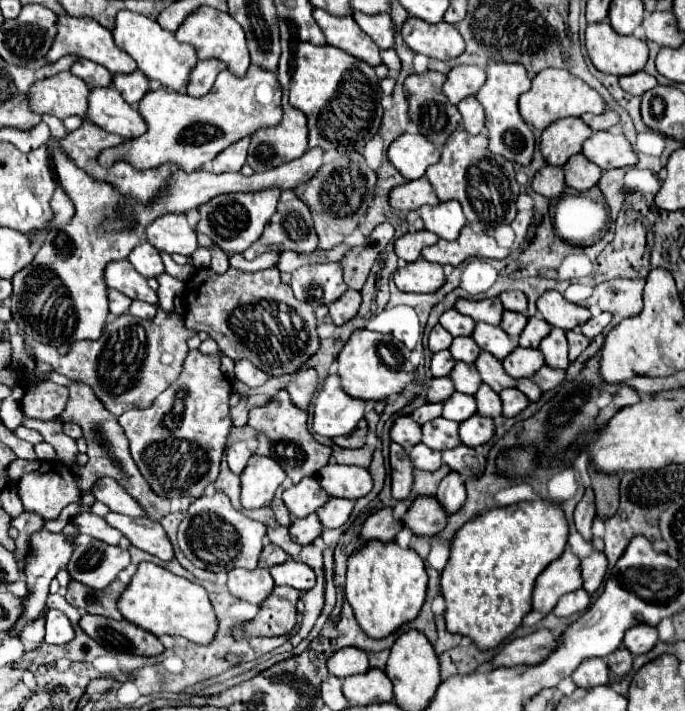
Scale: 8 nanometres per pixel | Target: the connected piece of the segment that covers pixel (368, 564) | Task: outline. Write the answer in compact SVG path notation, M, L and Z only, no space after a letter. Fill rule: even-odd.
M367 540L347 558L347 582L345 596L353 606L355 618L363 632L371 638L385 638L401 624L411 622L425 600L427 572L423 558L411 550L393 542Z

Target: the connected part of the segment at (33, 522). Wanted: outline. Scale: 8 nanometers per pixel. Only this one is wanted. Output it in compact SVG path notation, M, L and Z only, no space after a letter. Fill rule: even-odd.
M19 514L17 518L13 518L13 526L19 530L19 538L17 538L17 556L19 556L19 562L21 562L21 568L23 568L23 556L25 556L25 550L29 548L29 536L33 532L39 532L43 528L43 520L37 518L37 514Z

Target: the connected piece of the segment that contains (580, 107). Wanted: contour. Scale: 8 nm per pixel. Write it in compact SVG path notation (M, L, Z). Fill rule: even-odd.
M561 68L541 70L541 74L537 74L533 78L531 90L527 90L525 94L519 96L519 114L521 114L521 118L537 130L543 130L545 126L549 126L557 118L581 116L585 112L601 114L603 110L605 110L605 102L603 102L601 94L597 90L593 90L591 86L587 86L581 78L577 78L571 72L561 70Z

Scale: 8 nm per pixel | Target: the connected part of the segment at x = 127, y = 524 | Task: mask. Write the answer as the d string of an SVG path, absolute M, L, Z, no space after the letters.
M109 512L105 516L107 524L121 530L123 536L137 548L161 558L161 560L169 560L173 558L173 546L163 530L163 526L159 522L149 520L147 516L143 518L135 518L135 522L129 516L123 514L115 514Z

